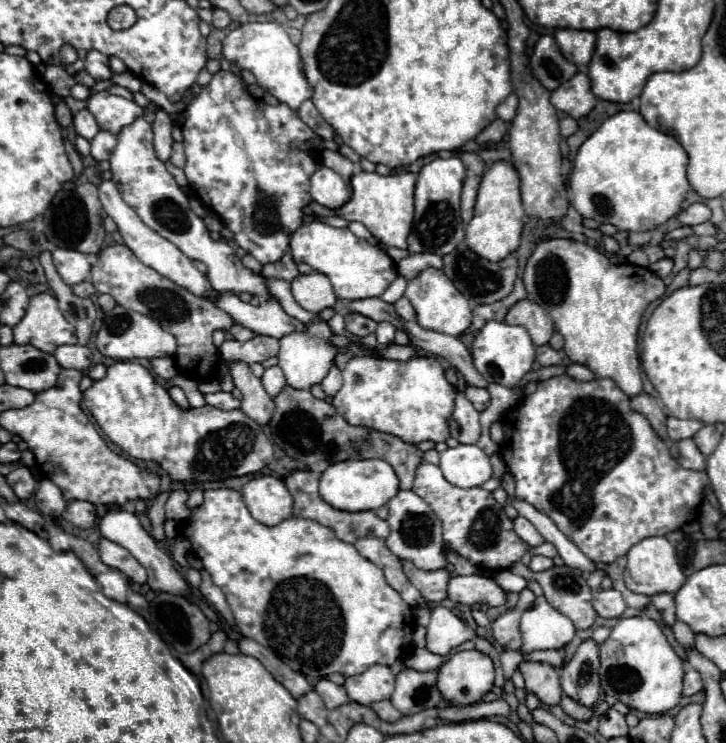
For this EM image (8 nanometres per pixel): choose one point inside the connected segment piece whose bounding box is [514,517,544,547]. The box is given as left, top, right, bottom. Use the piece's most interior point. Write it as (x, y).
(525, 529)

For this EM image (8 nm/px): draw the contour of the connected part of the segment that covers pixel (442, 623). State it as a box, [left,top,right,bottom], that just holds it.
[426,607,476,655]

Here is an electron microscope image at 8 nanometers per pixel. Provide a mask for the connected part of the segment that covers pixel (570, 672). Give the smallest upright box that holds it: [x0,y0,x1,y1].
[560,639,598,707]

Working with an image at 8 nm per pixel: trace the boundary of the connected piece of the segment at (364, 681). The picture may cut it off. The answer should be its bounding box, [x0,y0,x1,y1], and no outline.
[344,665,394,705]

